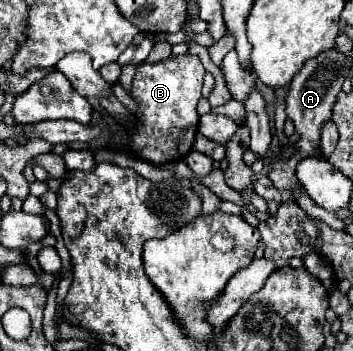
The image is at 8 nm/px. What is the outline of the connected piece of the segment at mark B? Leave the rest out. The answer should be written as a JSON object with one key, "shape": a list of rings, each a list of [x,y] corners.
{"shape":[[[196,55],[168,57],[158,63],[142,63],[136,67],[136,75],[132,81],[132,97],[140,107],[138,123],[128,133],[128,149],[132,155],[150,161],[154,165],[180,161],[192,149],[198,113],[196,103],[202,97],[202,81],[206,69],[202,67]]]}

